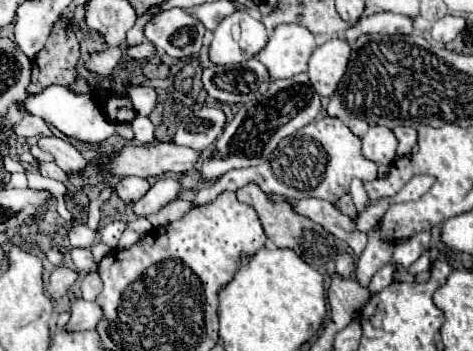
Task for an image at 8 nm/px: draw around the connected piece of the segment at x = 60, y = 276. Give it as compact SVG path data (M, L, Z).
M56 268L56 270L50 274L50 278L48 278L46 290L48 290L48 294L50 294L54 300L58 300L58 298L62 298L62 296L68 292L68 288L74 284L76 278L78 278L76 272L72 272L72 270L68 270L68 268Z

